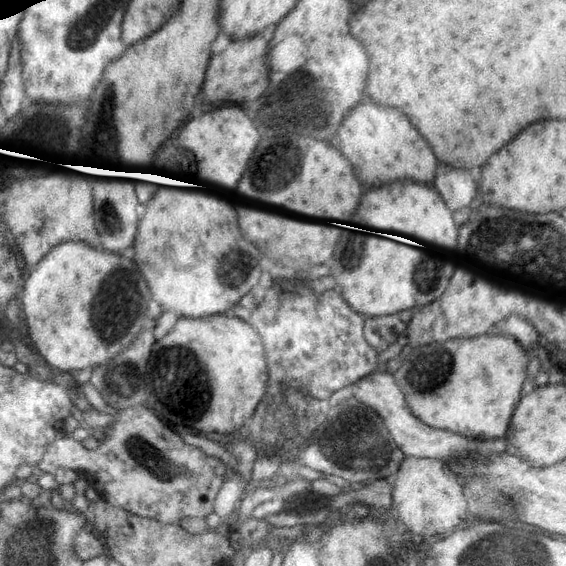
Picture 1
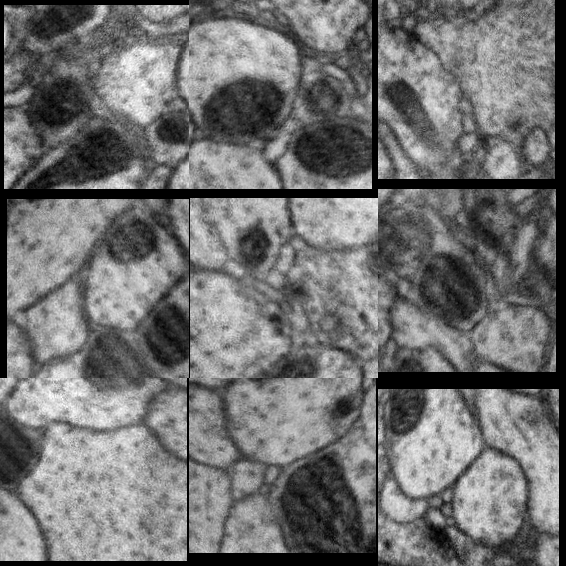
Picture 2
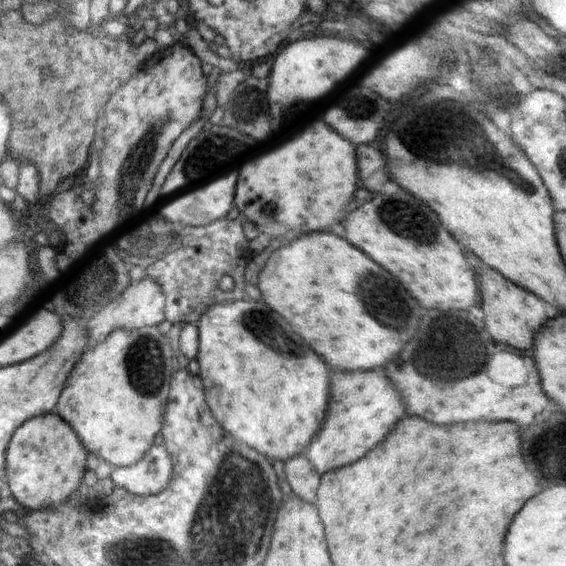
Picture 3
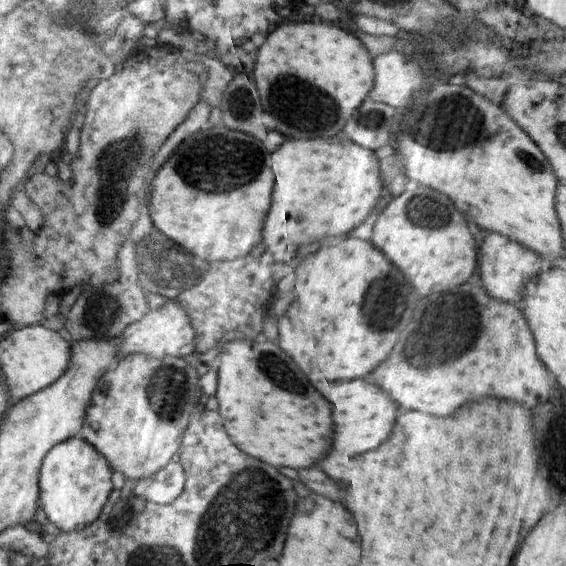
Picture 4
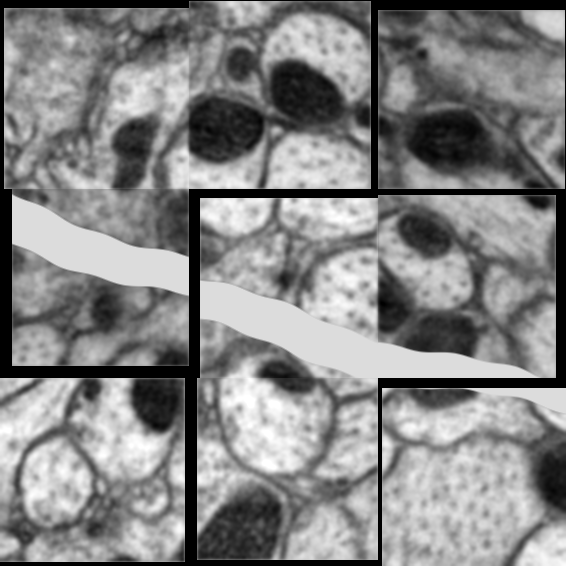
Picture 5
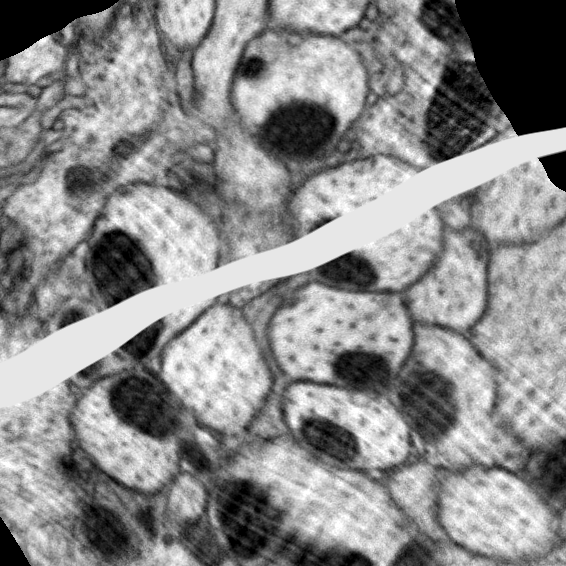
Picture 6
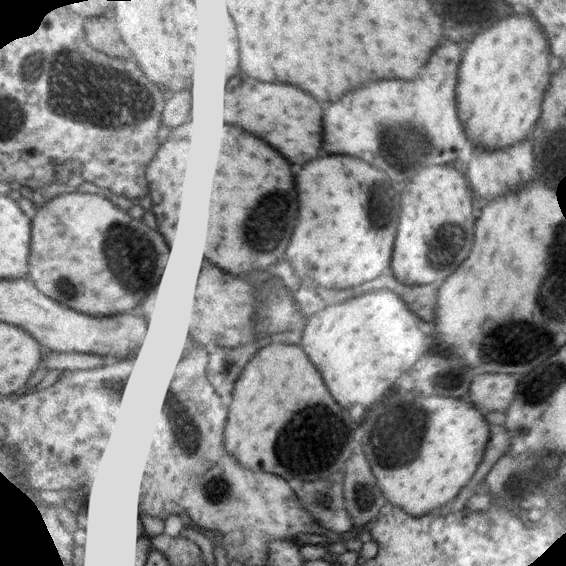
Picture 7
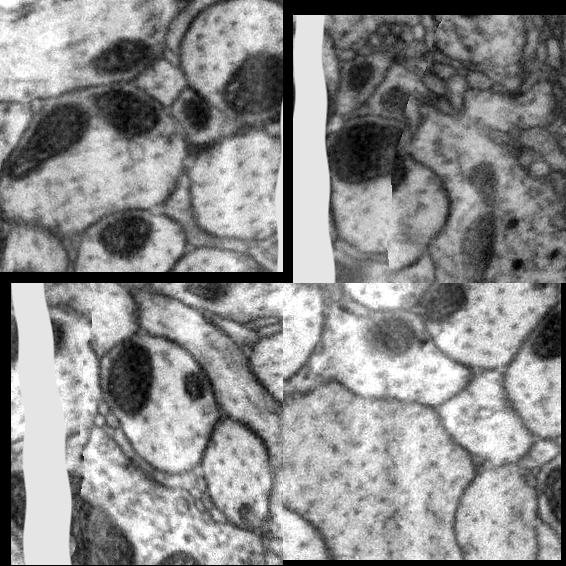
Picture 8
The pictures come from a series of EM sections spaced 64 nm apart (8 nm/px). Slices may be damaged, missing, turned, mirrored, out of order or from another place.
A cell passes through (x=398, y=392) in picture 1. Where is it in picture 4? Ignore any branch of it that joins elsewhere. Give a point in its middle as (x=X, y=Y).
(x=168, y=330)

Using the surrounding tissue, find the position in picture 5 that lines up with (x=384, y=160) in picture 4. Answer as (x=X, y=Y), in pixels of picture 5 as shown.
(x=390, y=173)

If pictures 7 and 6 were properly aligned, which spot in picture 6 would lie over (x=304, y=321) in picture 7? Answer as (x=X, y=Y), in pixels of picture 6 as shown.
(x=239, y=303)

